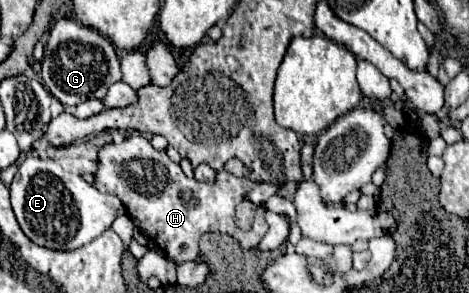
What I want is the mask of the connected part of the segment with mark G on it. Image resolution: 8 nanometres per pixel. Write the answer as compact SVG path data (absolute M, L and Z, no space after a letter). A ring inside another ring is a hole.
M62 18L52 26L44 48L42 80L62 104L78 106L88 98L104 98L108 88L120 78L120 62L108 38L68 18Z

